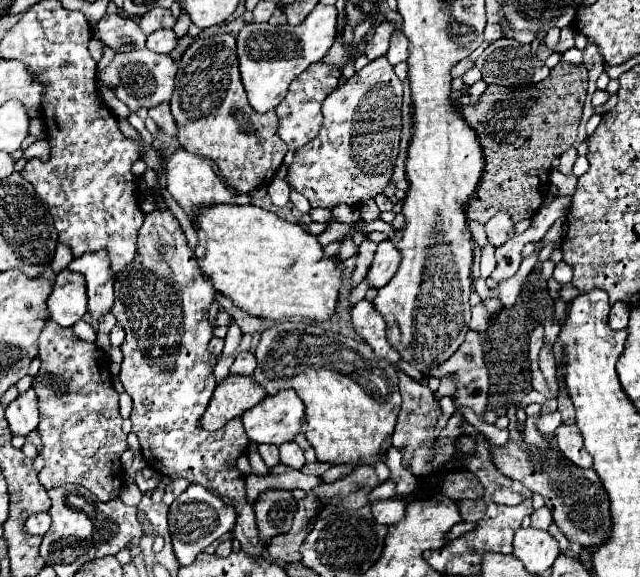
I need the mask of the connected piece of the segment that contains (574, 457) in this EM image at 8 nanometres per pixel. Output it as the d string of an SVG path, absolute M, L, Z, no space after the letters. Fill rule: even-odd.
M561 424L555 430L555 438L559 444L559 450L577 466L581 468L591 468L591 456L583 448L583 438L577 428L577 424Z

